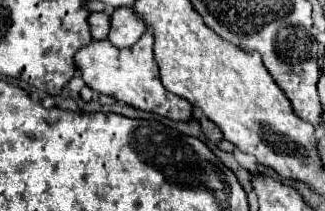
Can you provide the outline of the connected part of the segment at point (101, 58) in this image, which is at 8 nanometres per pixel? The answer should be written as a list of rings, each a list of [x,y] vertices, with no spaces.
[[[150,29],[144,31],[144,35],[138,39],[138,43],[134,43],[132,47],[126,47],[126,49],[118,49],[110,41],[92,41],[88,47],[78,51],[76,67],[78,67],[84,83],[102,95],[110,95],[116,101],[122,101],[134,109],[156,113],[156,115],[162,115],[172,121],[192,121],[194,107],[186,99],[170,93],[160,83],[152,45],[154,45],[154,35],[150,33]]]

